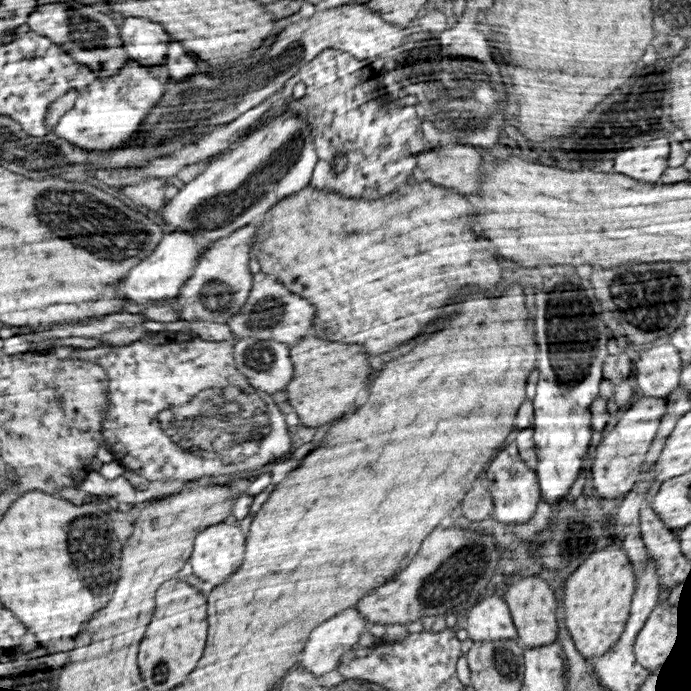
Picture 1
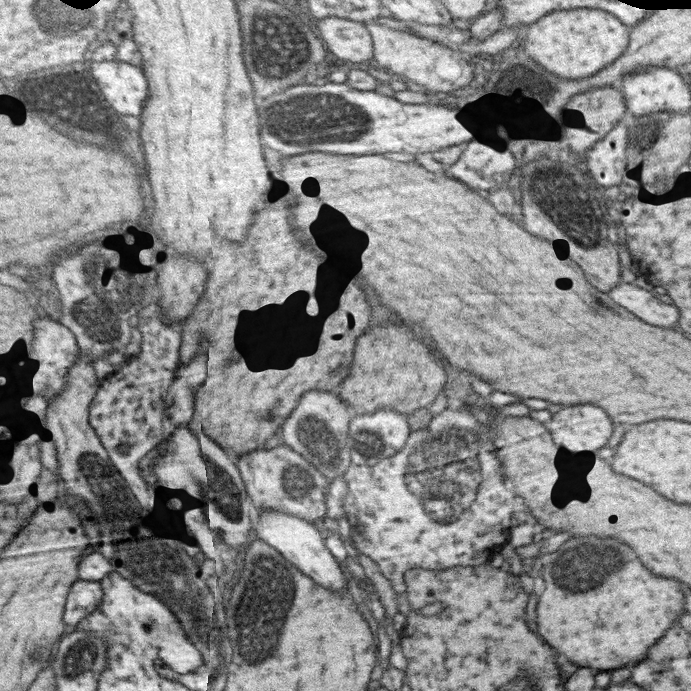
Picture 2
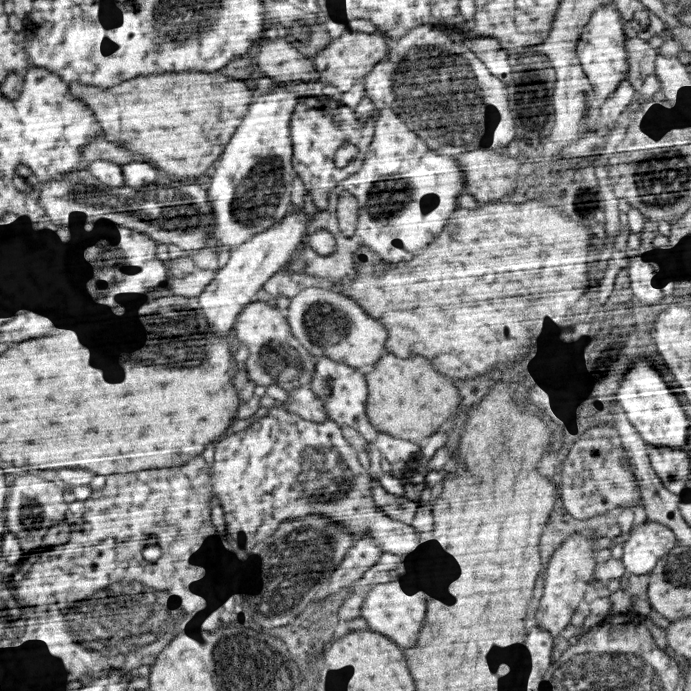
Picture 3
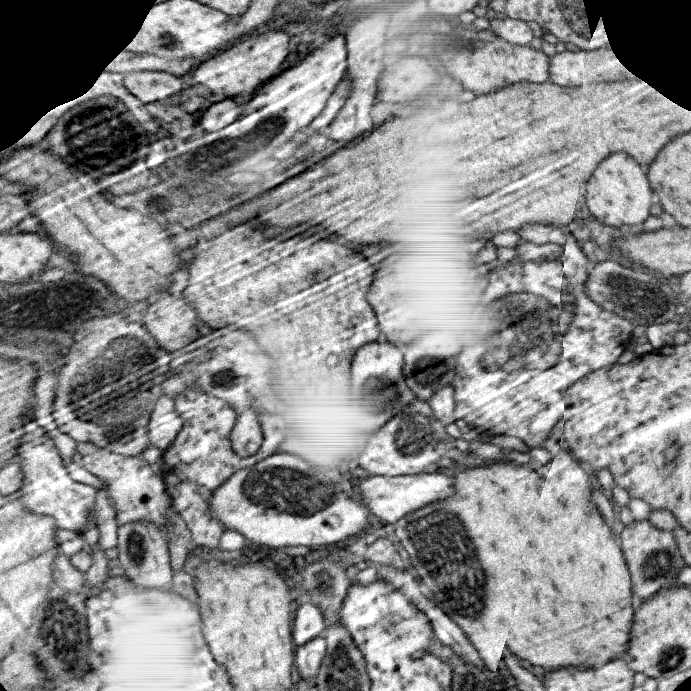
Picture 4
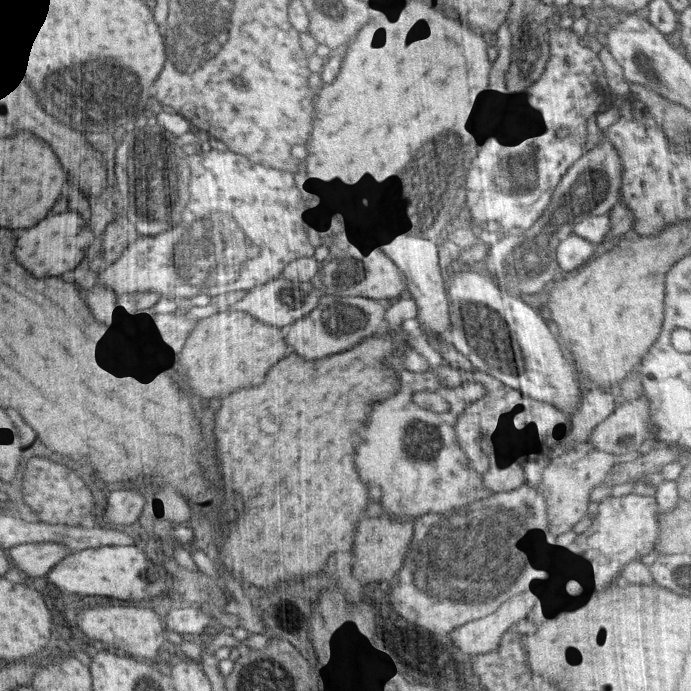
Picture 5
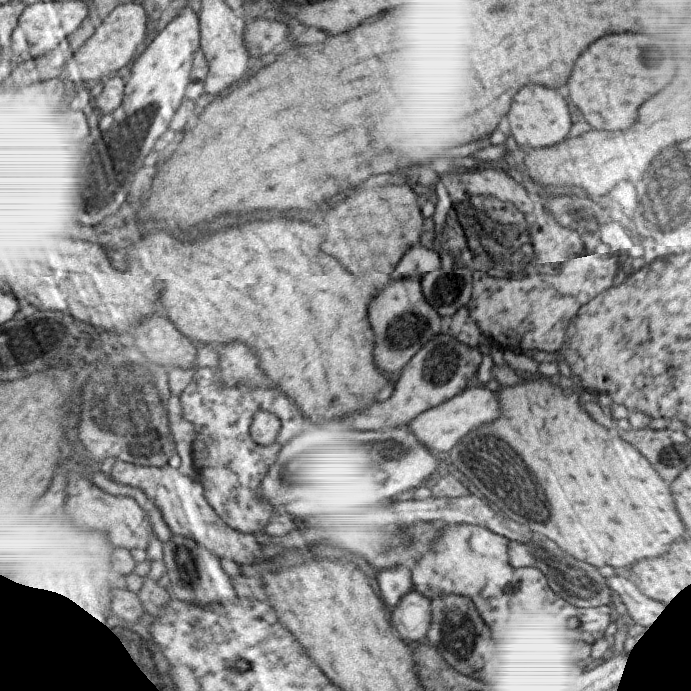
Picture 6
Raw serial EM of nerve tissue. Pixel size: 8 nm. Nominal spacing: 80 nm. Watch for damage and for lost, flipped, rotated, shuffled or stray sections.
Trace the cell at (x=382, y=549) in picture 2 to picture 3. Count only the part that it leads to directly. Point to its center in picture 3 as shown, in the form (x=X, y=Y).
(x=281, y=468)

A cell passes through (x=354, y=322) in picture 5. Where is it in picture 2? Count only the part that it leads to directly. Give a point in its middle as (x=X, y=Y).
(x=319, y=430)

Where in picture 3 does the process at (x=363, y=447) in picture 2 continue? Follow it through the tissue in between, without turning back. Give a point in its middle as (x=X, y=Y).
(x=343, y=393)

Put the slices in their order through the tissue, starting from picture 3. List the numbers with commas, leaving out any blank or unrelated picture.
3, 5, 4, 6, 1, 2

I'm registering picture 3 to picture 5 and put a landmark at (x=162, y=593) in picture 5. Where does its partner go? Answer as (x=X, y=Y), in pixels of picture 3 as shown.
(x=636, y=327)

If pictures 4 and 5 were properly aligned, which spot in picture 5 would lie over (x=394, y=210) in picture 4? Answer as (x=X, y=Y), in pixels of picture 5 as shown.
(x=165, y=419)

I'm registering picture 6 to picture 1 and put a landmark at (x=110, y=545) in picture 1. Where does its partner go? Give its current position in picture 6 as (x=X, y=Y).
(x=647, y=193)

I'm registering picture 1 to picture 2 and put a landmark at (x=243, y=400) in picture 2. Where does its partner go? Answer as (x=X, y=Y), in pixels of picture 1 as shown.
(x=298, y=242)

